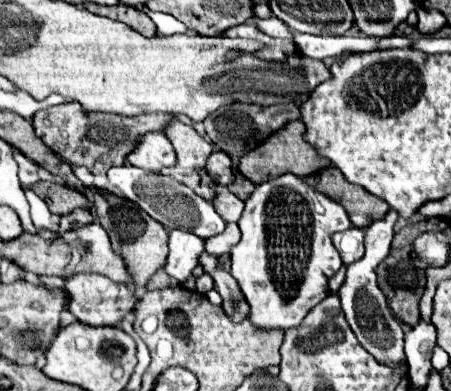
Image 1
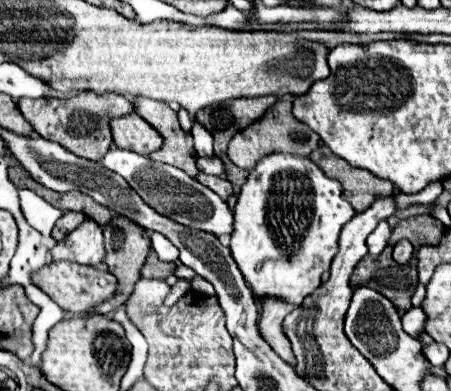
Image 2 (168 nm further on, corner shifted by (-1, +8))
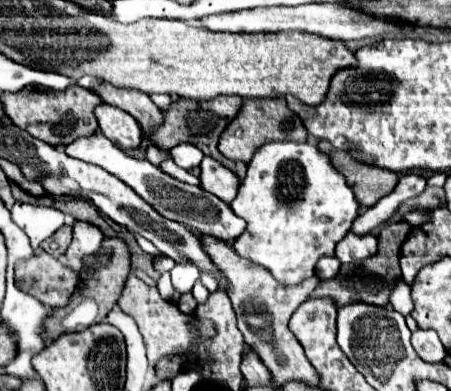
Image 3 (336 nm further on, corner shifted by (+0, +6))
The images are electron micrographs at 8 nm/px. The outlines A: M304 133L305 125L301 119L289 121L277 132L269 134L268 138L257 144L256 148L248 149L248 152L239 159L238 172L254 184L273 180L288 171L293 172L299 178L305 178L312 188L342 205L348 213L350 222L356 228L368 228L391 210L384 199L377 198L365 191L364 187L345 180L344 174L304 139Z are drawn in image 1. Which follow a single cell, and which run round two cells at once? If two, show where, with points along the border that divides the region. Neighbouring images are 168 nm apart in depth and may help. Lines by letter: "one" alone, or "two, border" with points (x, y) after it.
A: two, border (330, 165), (328, 164), (313, 171), (305, 179)

